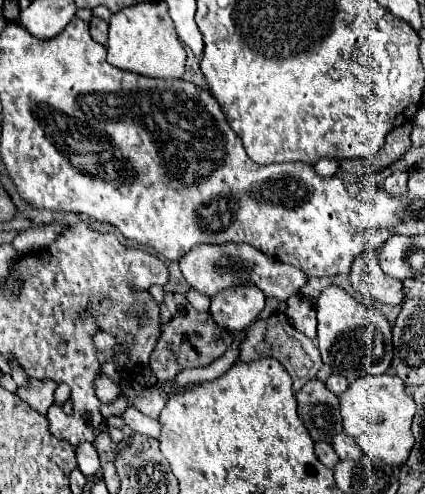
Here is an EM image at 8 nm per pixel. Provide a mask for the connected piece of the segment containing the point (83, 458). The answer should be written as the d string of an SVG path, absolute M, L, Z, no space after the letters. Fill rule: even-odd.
M83 441L83 445L79 445L79 449L77 449L77 467L79 467L87 477L91 477L93 473L99 471L99 467L101 467L101 465L99 465L99 455L97 455L93 443L85 443L85 441Z

